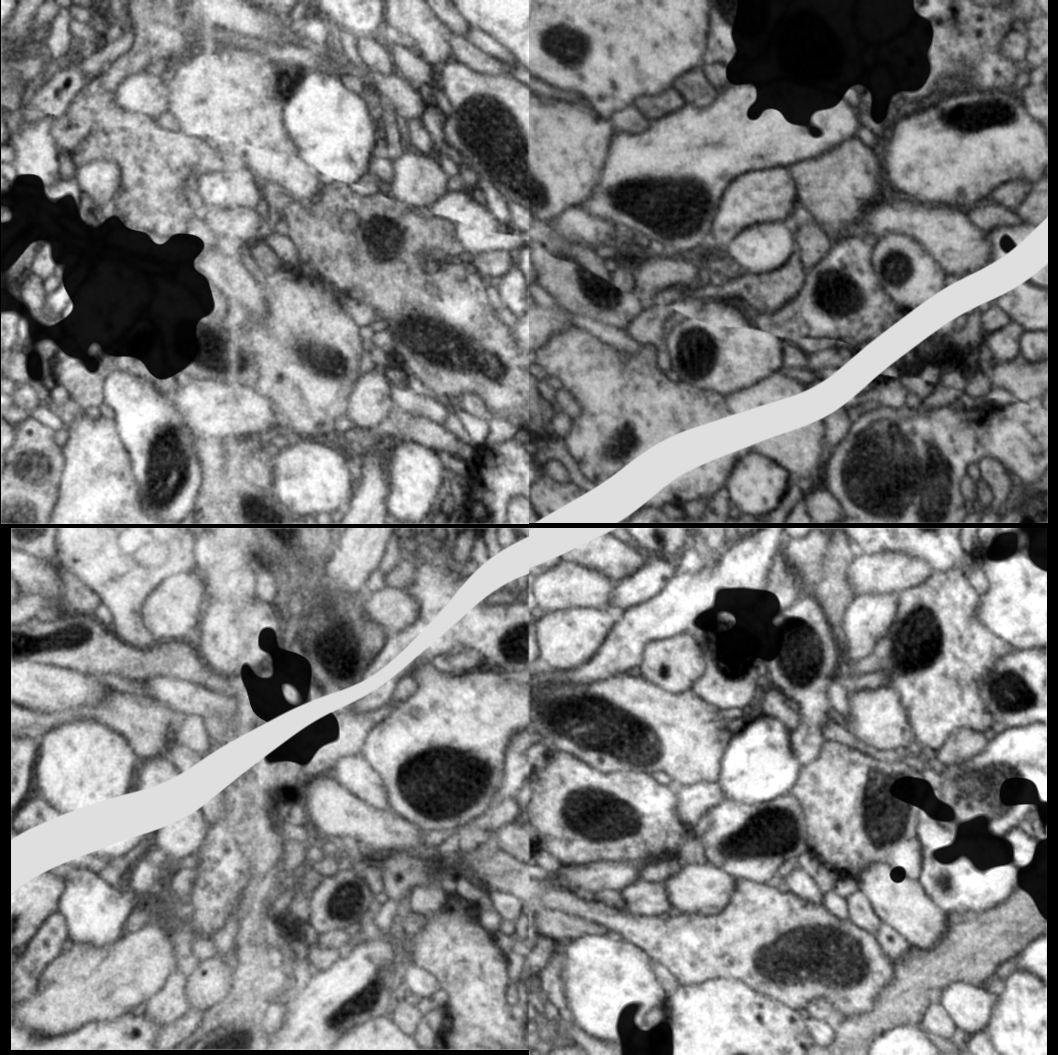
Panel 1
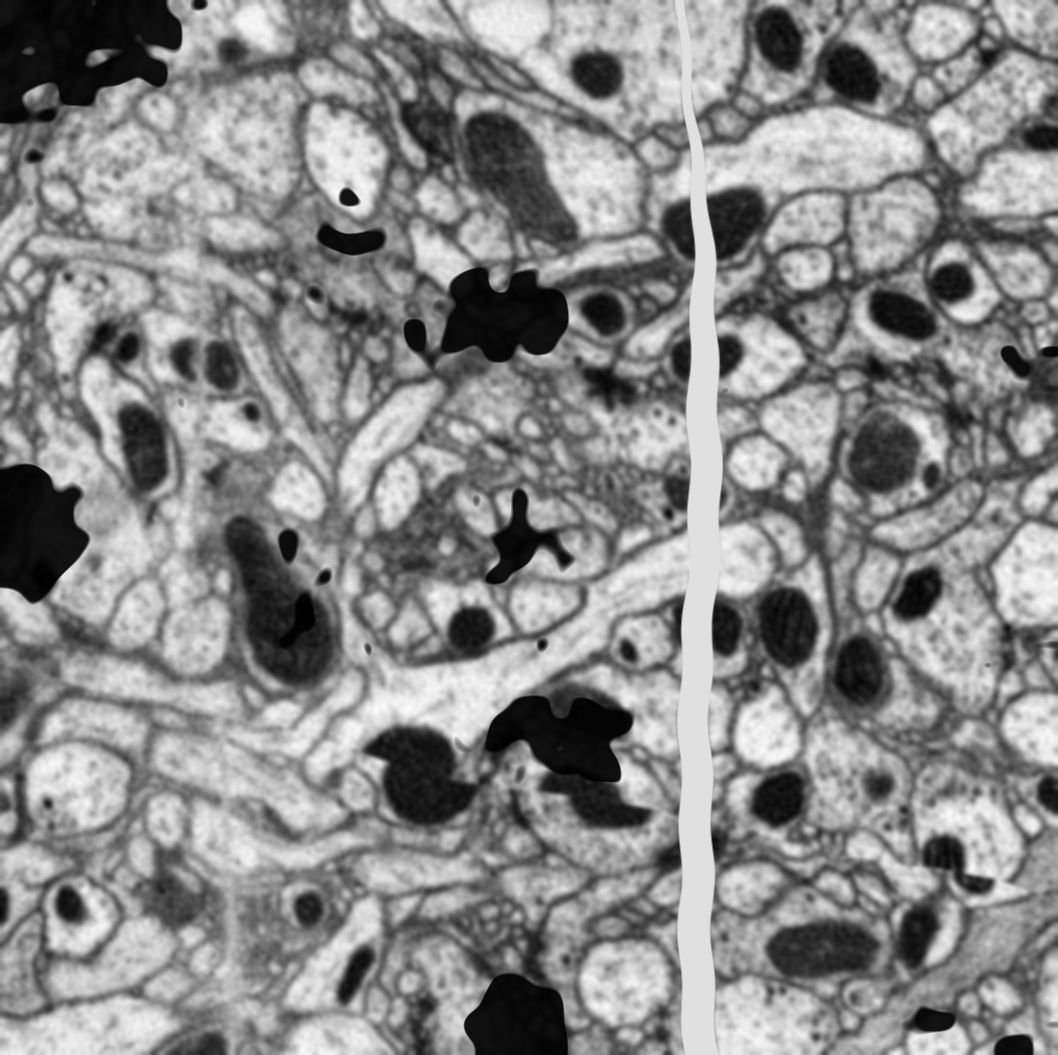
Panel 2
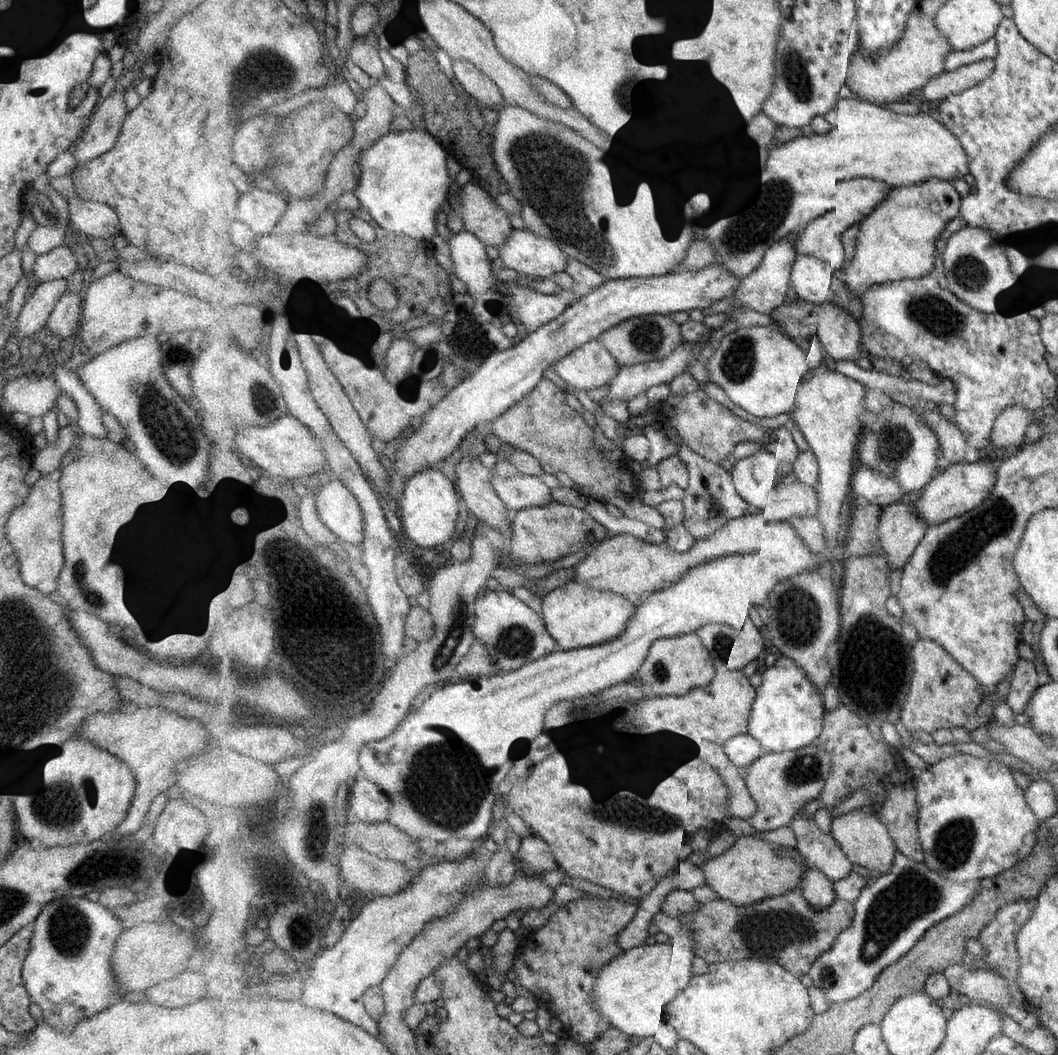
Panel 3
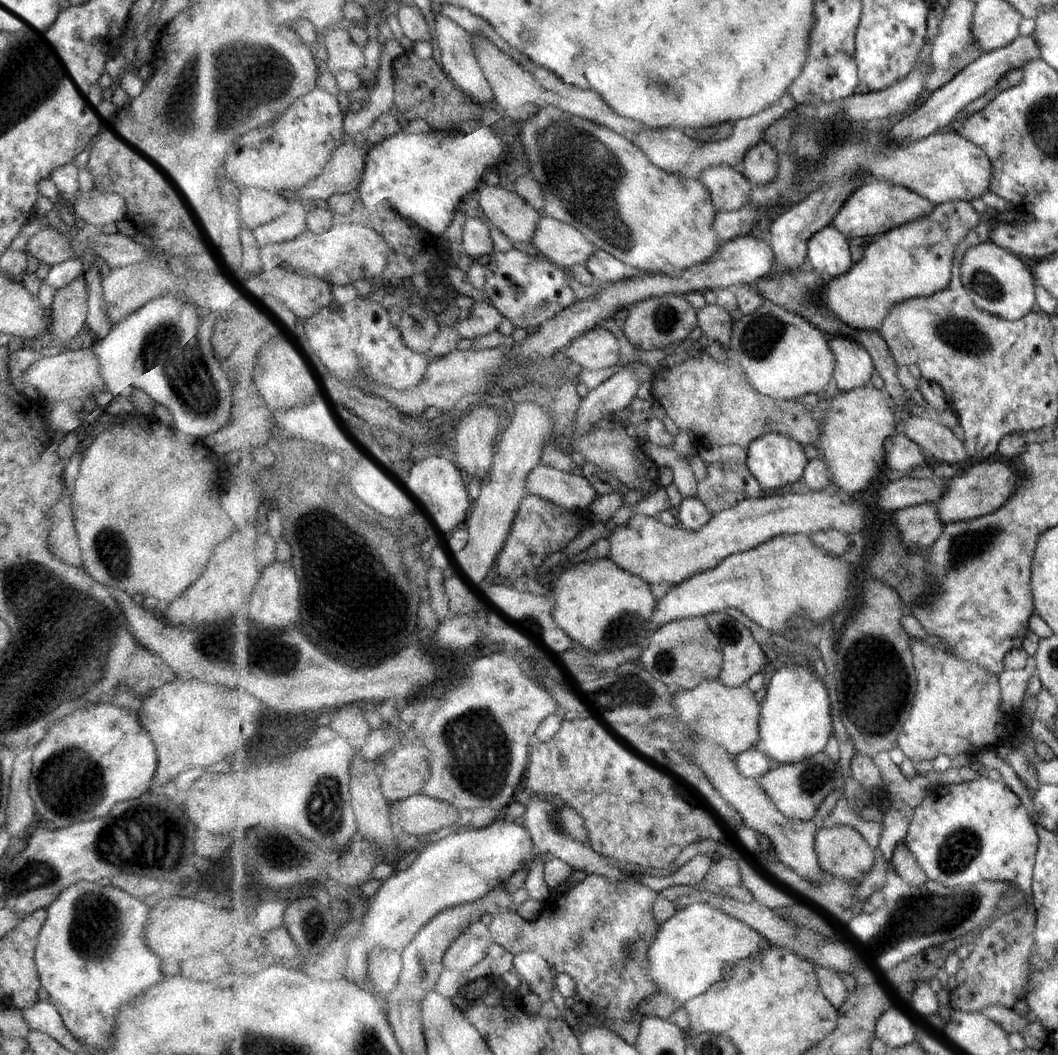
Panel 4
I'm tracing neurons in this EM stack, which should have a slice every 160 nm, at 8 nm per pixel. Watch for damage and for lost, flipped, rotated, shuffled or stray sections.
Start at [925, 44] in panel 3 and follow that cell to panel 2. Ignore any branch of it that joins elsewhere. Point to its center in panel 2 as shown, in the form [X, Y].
[869, 68]

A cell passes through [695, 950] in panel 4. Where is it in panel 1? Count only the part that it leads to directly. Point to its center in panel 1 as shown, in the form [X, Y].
[611, 984]

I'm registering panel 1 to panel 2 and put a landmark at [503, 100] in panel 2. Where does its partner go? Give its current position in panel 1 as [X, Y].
[503, 78]

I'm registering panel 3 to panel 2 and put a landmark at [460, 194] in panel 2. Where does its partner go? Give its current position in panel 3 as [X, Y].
[482, 211]

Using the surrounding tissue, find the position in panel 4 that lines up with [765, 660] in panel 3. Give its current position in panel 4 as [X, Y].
[763, 675]

